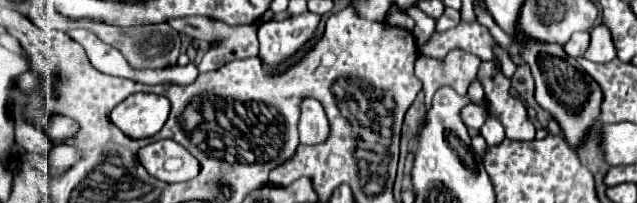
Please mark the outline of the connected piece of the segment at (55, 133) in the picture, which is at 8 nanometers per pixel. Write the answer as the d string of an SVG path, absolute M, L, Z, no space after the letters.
M53 115L49 121L49 139L59 141L65 137L71 137L77 131L77 123L69 117L61 117L61 115Z

